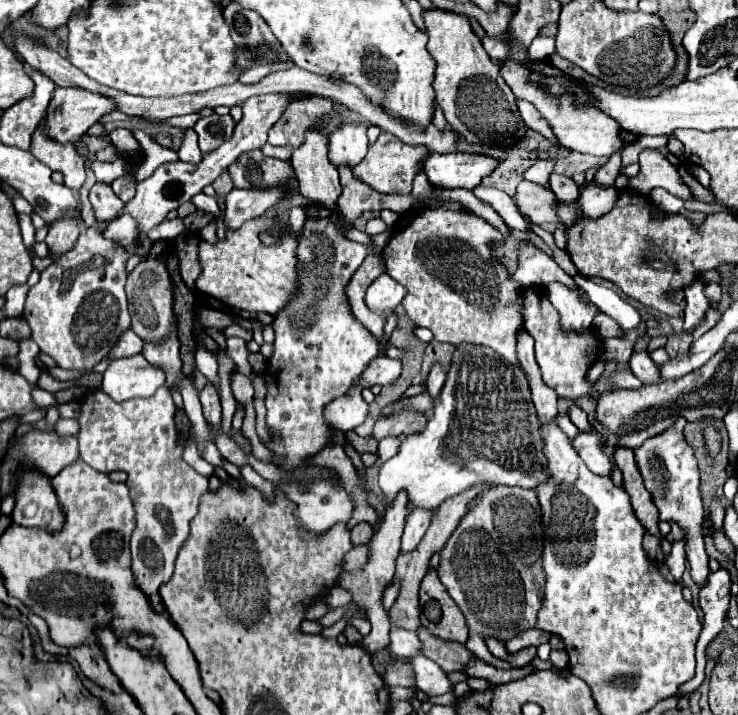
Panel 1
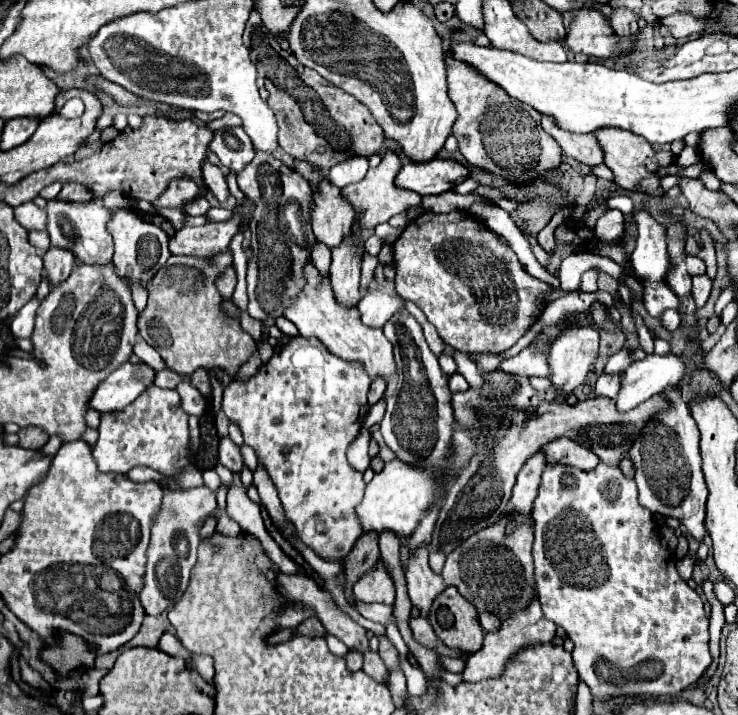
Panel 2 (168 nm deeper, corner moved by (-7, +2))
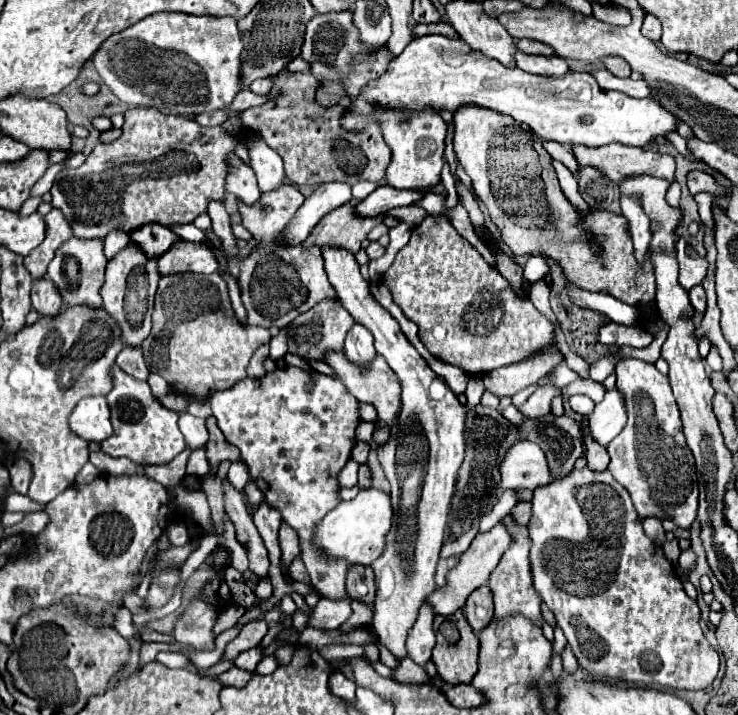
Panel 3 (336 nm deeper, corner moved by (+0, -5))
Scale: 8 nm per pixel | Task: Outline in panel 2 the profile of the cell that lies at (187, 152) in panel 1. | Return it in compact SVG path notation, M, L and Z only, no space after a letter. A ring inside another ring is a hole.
M204 160L202 162L202 176L210 188L210 192L220 200L224 202L228 198L228 186L226 186L226 178L222 174L222 170L218 166L214 166L210 160Z

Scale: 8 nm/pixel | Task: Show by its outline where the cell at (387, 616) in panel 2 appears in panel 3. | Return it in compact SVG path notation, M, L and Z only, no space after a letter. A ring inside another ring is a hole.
M319 599L307 625L315 629L337 629L351 615L351 599Z

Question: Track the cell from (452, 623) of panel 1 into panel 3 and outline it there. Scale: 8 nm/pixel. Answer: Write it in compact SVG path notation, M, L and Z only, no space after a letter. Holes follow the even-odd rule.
M457 615L457 623L435 623L435 635L437 635L437 645L433 649L433 663L437 667L439 677L449 685L471 683L471 679L477 673L479 639L475 637L467 619Z

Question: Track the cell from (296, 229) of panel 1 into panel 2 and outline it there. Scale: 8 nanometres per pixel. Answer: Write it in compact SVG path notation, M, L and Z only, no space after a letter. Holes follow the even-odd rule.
M316 240L316 246L310 252L310 260L316 264L316 268L320 268L322 272L328 274L328 268L330 268L330 248Z

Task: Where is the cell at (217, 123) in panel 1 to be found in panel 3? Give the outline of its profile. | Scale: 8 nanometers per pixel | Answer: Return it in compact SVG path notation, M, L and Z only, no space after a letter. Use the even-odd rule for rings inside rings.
M233 155L233 159L229 159L229 163L233 163L233 171L229 171L227 191L233 193L245 205L249 205L249 207L255 205L261 197L261 191L257 191L257 179L255 179L253 169L249 165L245 165L237 155Z

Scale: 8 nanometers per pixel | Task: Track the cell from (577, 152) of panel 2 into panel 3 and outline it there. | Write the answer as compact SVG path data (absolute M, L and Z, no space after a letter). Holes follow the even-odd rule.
M609 143L605 147L579 145L573 151L577 157L577 163L593 165L593 167L601 169L615 183L621 183L633 175L651 175L651 177L661 177L661 179L673 181L673 175L675 175L675 159L671 155L663 155L659 151L653 151L651 147L641 149L641 147L625 147L621 143Z

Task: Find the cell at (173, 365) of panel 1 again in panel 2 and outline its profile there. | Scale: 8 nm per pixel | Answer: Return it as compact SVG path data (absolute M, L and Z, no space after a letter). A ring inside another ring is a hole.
M180 374L180 382L176 386L176 392L180 394L182 398L182 408L188 412L188 414L196 414L196 416L202 416L204 414L204 398L202 394L192 386L190 382L190 376L188 374Z

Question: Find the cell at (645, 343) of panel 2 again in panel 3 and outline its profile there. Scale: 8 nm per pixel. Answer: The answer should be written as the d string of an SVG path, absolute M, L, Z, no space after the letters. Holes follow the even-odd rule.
M639 359L619 361L615 365L615 375L617 375L617 389L625 399L625 409L627 409L629 421L627 421L625 429L607 445L607 453L611 457L607 471L629 491L639 517L657 517L657 519L669 517L675 525L689 527L697 515L699 487L697 487L697 473L693 469L695 459L693 459L691 449L685 443L685 437L681 431L679 409L673 399L669 381L665 375L661 375L657 371L657 367L653 363L639 361Z

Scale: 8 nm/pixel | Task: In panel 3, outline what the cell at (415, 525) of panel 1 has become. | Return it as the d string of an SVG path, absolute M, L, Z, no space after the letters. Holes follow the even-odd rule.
M421 607L419 611L419 619L413 625L413 629L409 631L409 639L407 639L407 647L409 647L409 657L417 663L417 665L425 665L431 661L431 651L435 647L435 633L433 633L433 611L429 611L429 607Z

